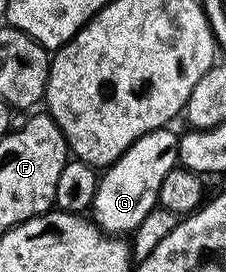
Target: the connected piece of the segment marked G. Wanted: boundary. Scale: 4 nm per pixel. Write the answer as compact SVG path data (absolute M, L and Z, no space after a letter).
M167 126L144 134L144 138L132 142L132 146L128 146L128 150L124 150L124 154L120 154L120 158L116 158L116 162L101 173L92 209L92 219L103 232L133 234L144 221L144 218L147 218L149 212L159 207L160 186L163 184L168 170L172 170L178 164L179 133L173 132L172 129L173 127Z

